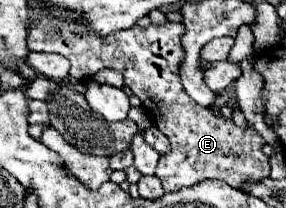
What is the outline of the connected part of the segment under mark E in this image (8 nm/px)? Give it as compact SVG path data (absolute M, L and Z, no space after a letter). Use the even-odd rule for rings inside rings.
M41 16L37 26L31 28L27 46L31 52L61 54L71 62L69 76L85 80L95 76L103 68L113 68L123 74L125 84L141 98L143 108L149 112L153 124L169 138L171 152L159 158L157 178L165 192L177 192L181 188L199 184L201 180L215 178L241 190L245 182L259 182L269 176L269 156L265 156L265 140L253 126L237 126L231 118L217 116L205 106L193 102L179 78L179 64L183 60L181 36L185 26L181 22L165 22L163 26L133 26L117 30L105 38L97 36L89 26L79 20L65 20L55 16Z

